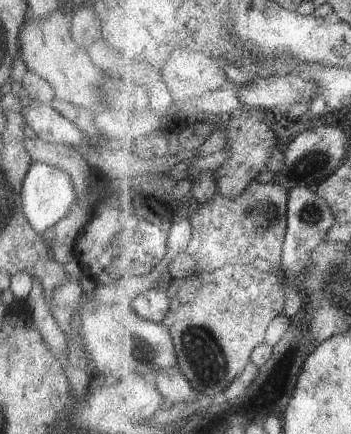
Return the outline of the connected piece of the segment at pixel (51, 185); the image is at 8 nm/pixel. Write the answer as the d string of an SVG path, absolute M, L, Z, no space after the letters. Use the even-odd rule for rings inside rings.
M33 162L21 184L20 202L22 212L28 219L28 224L41 235L48 228L64 218L72 205L78 200L78 188L72 182L72 176L60 168L42 162Z

